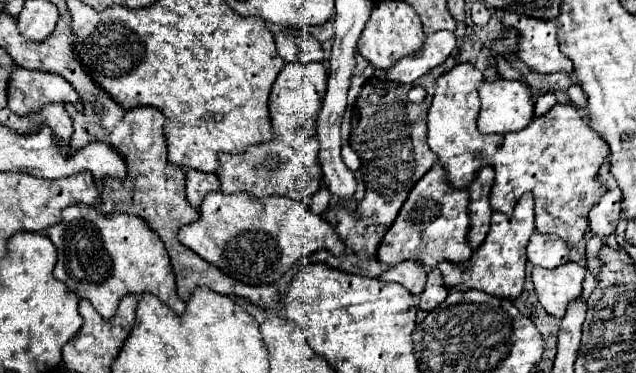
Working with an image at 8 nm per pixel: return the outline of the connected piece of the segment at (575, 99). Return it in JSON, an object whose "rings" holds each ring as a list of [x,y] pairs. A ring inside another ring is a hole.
{"rings":[[[571,85],[569,89],[567,89],[567,95],[569,95],[569,99],[571,99],[571,103],[575,103],[575,105],[579,105],[583,111],[587,111],[587,95],[583,93],[583,89],[581,89],[581,85]]]}

